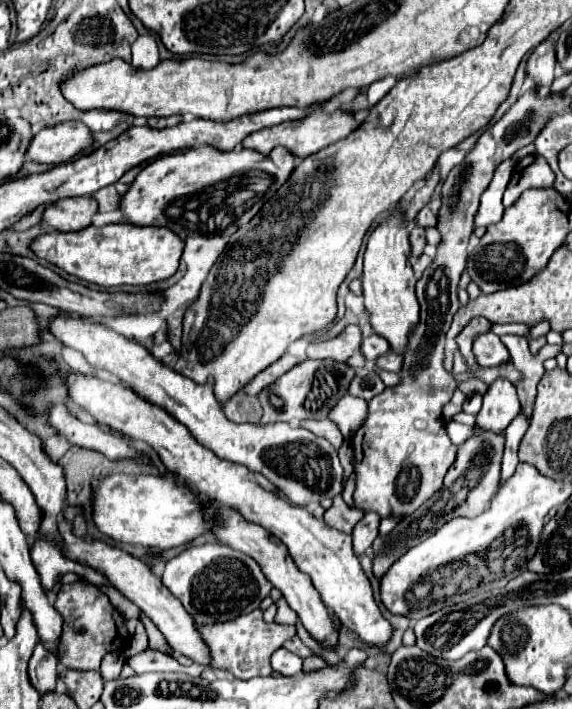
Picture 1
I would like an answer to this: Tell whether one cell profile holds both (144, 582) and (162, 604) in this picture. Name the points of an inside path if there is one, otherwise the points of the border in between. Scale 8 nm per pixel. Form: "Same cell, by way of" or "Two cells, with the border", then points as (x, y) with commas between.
Same cell, by way of (149, 595)

